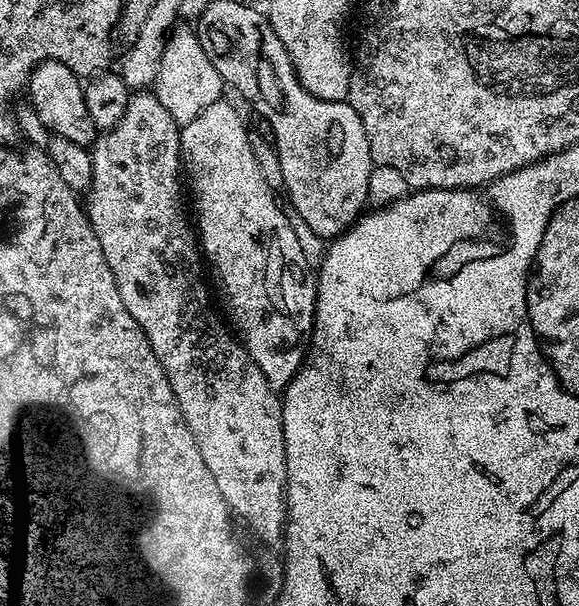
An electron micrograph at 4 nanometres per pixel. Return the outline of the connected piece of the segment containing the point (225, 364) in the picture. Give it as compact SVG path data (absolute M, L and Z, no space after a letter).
M143 89L132 94L128 98L127 108L119 124L111 131L102 132L89 148L92 161L92 181L89 188L91 200L85 203L87 219L91 222L93 233L97 235L97 241L101 241L101 249L105 253L105 261L109 261L109 269L113 269L113 281L117 285L117 293L121 293L121 301L125 301L125 309L129 309L129 317L133 317L133 321L137 321L137 325L141 325L157 361L161 361L161 365L169 377L169 385L173 389L177 405L183 414L183 420L189 425L195 438L195 444L201 449L201 457L205 457L205 465L209 465L209 473L213 473L213 481L217 481L217 489L221 489L221 497L230 507L232 516L242 513L250 520L250 523L254 524L257 530L262 532L263 537L275 541L279 536L279 528L285 525L287 517L287 462L285 461L283 404L280 396L269 385L269 381L265 381L265 373L261 373L261 369L257 369L253 357L249 357L243 344L225 326L221 315L221 320L219 320L218 313L211 308L211 295L207 292L206 285L203 284L205 263L201 258L201 248L197 242L196 232L193 230L192 220L189 218L188 208L187 211L183 208L185 187L181 182L180 130L180 124L175 123L173 117L169 117L169 109L165 109L165 105L161 105L161 101L154 93Z

